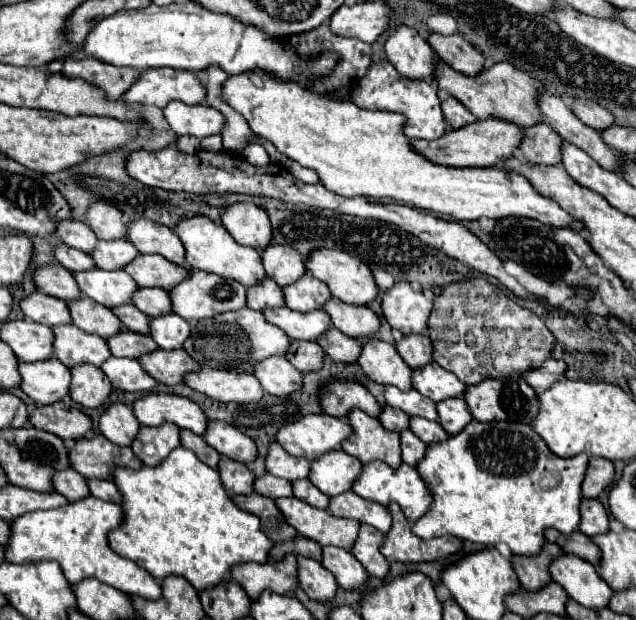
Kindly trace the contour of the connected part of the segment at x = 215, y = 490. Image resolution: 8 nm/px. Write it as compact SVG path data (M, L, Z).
M178 447L170 453L166 461L158 467L140 467L138 471L120 467L114 471L114 483L118 485L124 497L124 523L108 535L110 547L146 569L156 581L166 579L168 575L178 575L188 579L196 591L204 591L212 585L222 583L234 565L256 561L266 563L270 549L274 549L274 541L270 541L260 527L260 519L252 513L246 513L234 505L226 489L222 487L222 479L216 469L202 465L190 449Z

